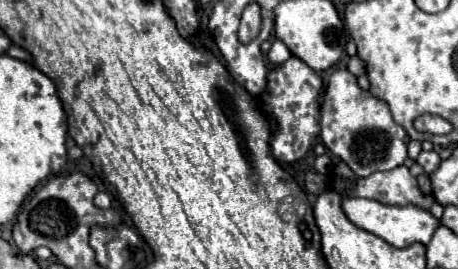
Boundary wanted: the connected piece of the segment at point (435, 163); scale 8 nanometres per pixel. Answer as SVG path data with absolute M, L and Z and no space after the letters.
M435 150L421 152L419 158L417 158L417 164L421 164L427 174L433 174L439 168L439 162L441 162L441 158L439 158L439 154Z

